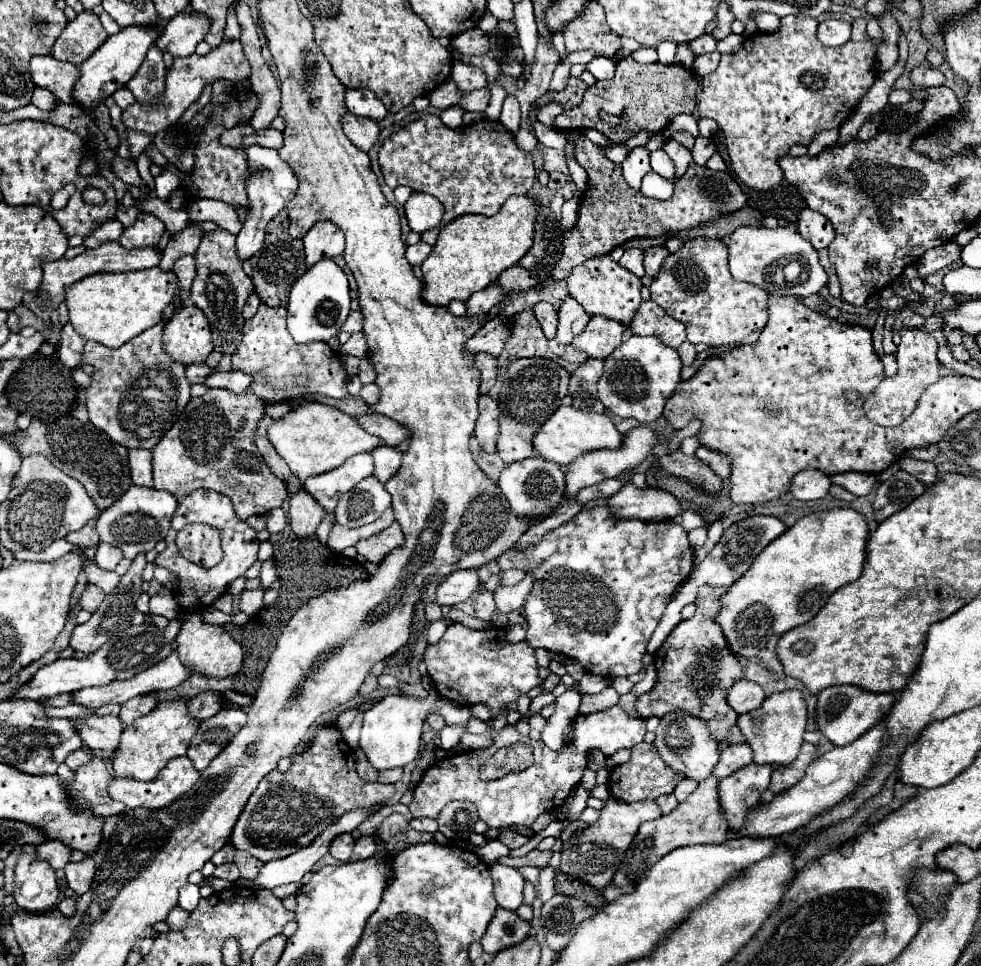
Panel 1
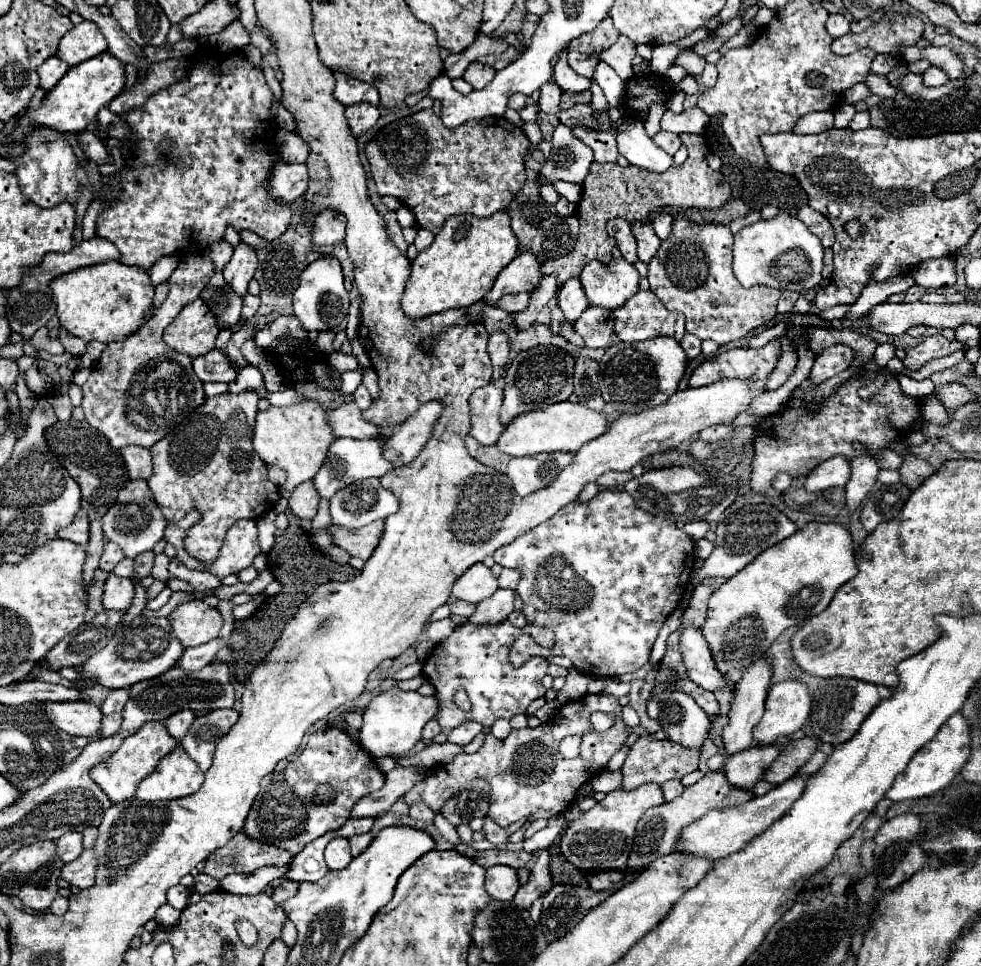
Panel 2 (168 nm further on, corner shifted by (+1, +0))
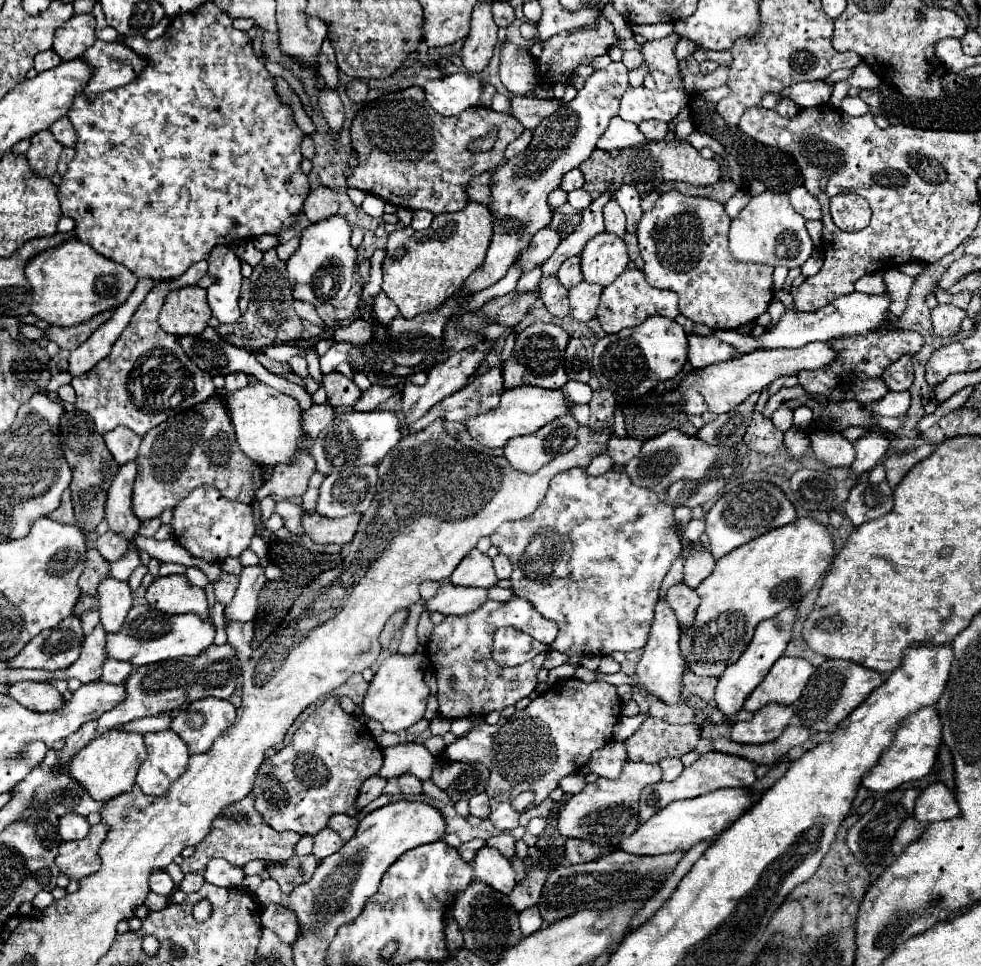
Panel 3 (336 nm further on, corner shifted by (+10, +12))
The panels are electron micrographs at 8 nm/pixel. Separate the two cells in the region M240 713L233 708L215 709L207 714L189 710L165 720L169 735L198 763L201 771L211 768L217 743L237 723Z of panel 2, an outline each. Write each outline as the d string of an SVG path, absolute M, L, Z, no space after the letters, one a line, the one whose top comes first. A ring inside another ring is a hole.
M233 708L196 714L193 724L179 743L198 763L201 771L207 772L211 768L217 743L237 723L239 716L240 713Z
M183 710L166 719L164 724L169 735L179 743L181 738L185 736L186 731L193 724L195 717L195 712Z

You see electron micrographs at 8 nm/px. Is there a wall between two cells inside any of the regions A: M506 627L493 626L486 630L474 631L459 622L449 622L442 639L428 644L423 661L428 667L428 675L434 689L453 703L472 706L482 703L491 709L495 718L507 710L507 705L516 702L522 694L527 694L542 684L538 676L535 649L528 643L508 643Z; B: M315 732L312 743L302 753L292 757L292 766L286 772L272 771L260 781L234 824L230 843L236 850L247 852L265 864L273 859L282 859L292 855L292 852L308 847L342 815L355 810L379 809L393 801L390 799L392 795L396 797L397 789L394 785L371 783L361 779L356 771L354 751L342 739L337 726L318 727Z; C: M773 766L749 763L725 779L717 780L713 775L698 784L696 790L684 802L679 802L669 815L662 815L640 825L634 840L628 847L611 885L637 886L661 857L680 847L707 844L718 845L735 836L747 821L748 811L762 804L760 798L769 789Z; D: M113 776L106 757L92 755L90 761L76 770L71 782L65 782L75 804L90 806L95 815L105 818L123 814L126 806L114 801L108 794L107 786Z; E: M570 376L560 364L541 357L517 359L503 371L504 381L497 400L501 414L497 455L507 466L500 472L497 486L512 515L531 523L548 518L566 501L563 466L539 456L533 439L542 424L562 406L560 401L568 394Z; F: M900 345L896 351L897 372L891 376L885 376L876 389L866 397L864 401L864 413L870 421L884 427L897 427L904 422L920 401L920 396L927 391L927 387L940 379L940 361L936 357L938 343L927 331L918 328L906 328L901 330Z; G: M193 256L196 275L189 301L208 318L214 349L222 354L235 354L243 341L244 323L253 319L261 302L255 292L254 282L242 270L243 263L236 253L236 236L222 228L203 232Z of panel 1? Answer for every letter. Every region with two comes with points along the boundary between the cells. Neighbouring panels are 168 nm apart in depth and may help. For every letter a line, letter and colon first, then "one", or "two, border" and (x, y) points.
A: one
B: one
C: two, border (719, 780), (716, 787), (716, 799), (719, 812), (725, 820), (731, 835)
D: one
E: two, border (538, 456), (521, 458), (507, 464)
F: one
G: two, border (254, 292), (247, 297), (241, 308), (241, 315), (245, 320)

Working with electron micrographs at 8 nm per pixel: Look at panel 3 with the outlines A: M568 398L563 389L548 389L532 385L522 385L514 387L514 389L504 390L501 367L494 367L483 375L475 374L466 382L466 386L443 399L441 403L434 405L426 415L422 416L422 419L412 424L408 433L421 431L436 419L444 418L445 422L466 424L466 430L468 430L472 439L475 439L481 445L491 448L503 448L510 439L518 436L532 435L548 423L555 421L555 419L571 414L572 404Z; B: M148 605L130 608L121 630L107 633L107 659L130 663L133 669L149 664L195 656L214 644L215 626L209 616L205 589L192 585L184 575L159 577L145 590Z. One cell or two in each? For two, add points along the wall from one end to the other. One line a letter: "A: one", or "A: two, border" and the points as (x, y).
A: two, border (504, 390), (501, 393), (497, 406), (493, 410), (470, 418), (466, 423)
B: two, border (148, 604), (170, 614), (192, 612), (204, 620), (209, 619)

